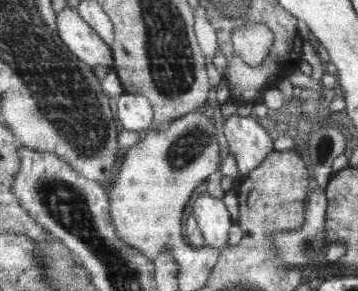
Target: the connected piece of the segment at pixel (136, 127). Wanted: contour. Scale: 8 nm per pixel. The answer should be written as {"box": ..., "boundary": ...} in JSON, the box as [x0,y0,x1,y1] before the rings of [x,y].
{"box":[116,94,155,132],"boundary":[[[122,94],[116,100],[119,120],[128,131],[147,132],[155,121],[152,102],[143,95]]]}

